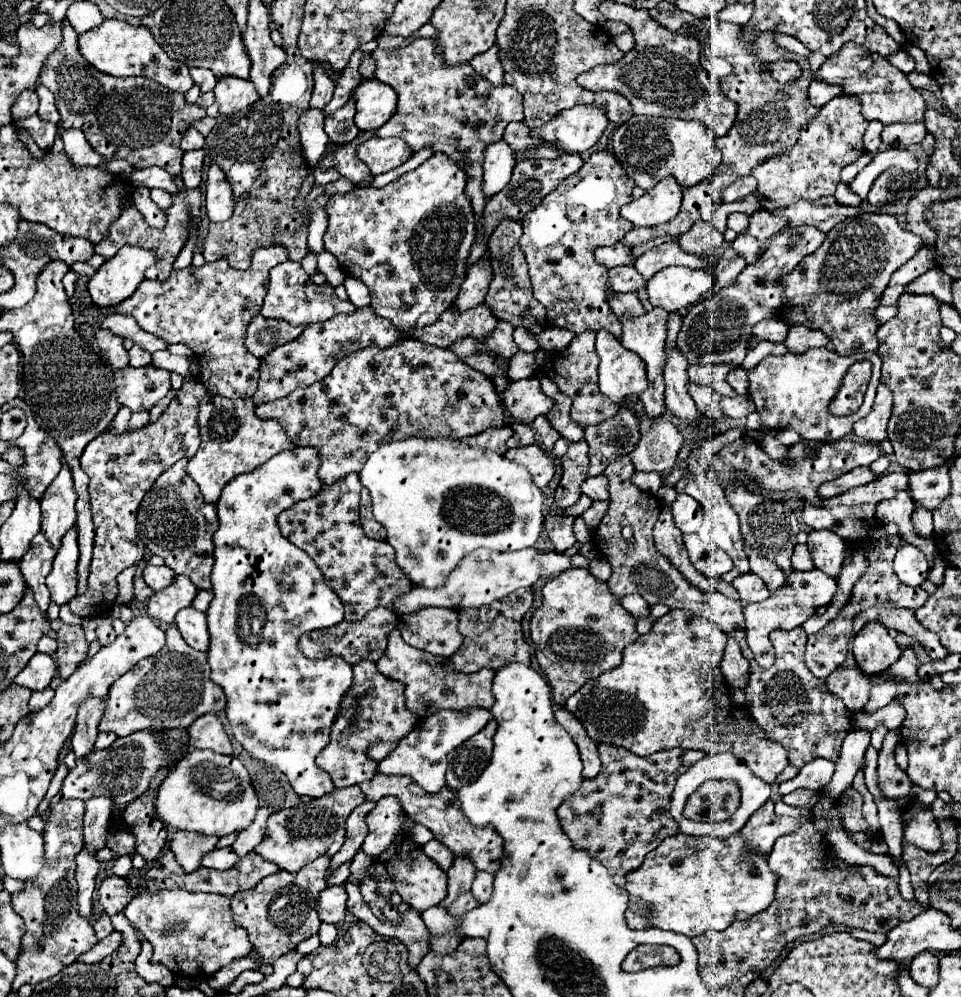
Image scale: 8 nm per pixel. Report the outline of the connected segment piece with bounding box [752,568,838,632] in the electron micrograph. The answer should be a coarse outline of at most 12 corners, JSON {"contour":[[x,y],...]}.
{"contour":[[794,572],[752,604],[754,630],[802,626],[830,604],[838,580]]}

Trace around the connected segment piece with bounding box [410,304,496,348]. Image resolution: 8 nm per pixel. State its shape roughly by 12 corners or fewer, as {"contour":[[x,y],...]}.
{"contour":[[484,304],[456,314],[448,308],[438,322],[410,338],[448,348],[462,336],[482,340],[496,326]]}

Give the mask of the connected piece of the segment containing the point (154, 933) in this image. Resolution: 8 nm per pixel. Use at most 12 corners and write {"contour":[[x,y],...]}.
{"contour":[[140,892],[130,924],[176,976],[204,980],[252,950],[230,900]]}

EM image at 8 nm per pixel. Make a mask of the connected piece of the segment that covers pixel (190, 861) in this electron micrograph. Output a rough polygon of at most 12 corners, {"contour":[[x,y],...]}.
{"contour":[[174,832],[170,850],[178,864],[192,872],[218,836]]}

